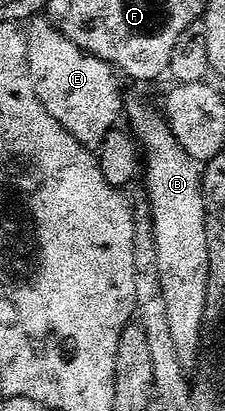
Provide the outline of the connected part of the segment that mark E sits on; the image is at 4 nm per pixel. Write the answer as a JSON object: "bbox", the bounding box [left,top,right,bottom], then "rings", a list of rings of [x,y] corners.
{"bbox":[28,17,124,149],"rings":[[[42,17],[29,24],[28,42],[32,77],[44,109],[48,109],[76,141],[91,149],[101,148],[106,135],[115,130],[118,115],[120,119],[124,111],[123,100],[118,100],[122,91],[118,84],[119,72],[103,59],[89,55]]]}

